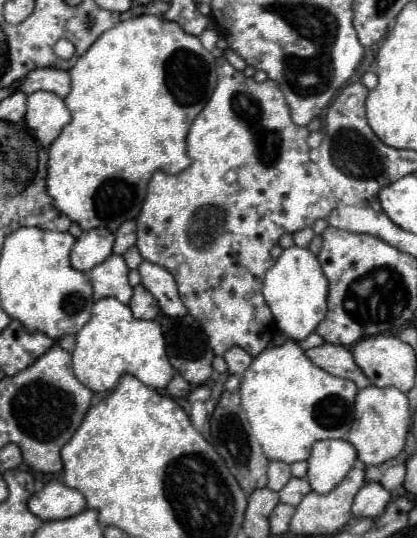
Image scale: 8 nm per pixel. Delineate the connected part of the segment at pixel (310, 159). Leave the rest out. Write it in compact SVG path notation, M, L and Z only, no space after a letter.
M217 58L215 66L217 66L217 76L219 76L217 88L215 88L211 100L207 102L207 106L201 110L201 114L193 120L191 130L187 134L187 156L193 160L193 164L187 170L183 170L181 174L175 174L175 176L169 176L165 172L155 172L153 174L149 186L147 186L147 196L145 196L143 208L141 208L139 216L137 216L137 248L139 248L143 260L159 264L159 266L165 266L173 274L173 278L175 278L175 282L179 286L179 296L181 296L185 308L189 310L189 314L205 330L205 334L209 338L209 346L215 352L215 356L223 356L233 346L241 346L251 356L257 356L261 350L265 350L269 346L269 342L273 338L273 330L271 330L273 316L271 316L271 310L265 304L265 298L261 294L265 272L275 262L271 258L269 250L279 242L279 238L283 234L293 234L297 230L313 226L313 222L319 220L319 218L327 218L329 212L339 206L339 200L335 198L329 182L325 180L325 176L319 172L319 166L317 166L317 162L321 158L319 146L321 146L323 138L327 138L325 133L322 130L309 132L305 126L297 126L291 120L291 112L289 112L289 106L285 102L285 96L281 94L281 90L279 90L279 86L275 82L271 82L271 80L265 80L261 84L249 82L253 78L245 78L243 72L235 70L225 58Z

